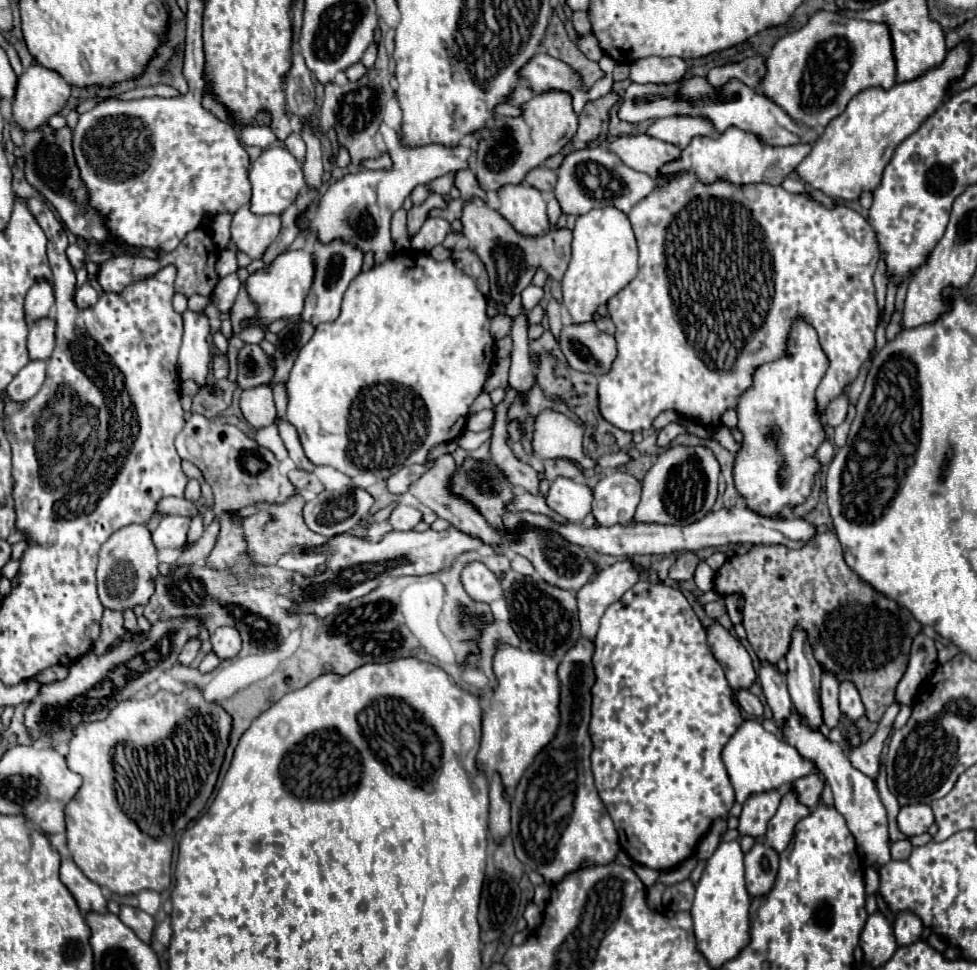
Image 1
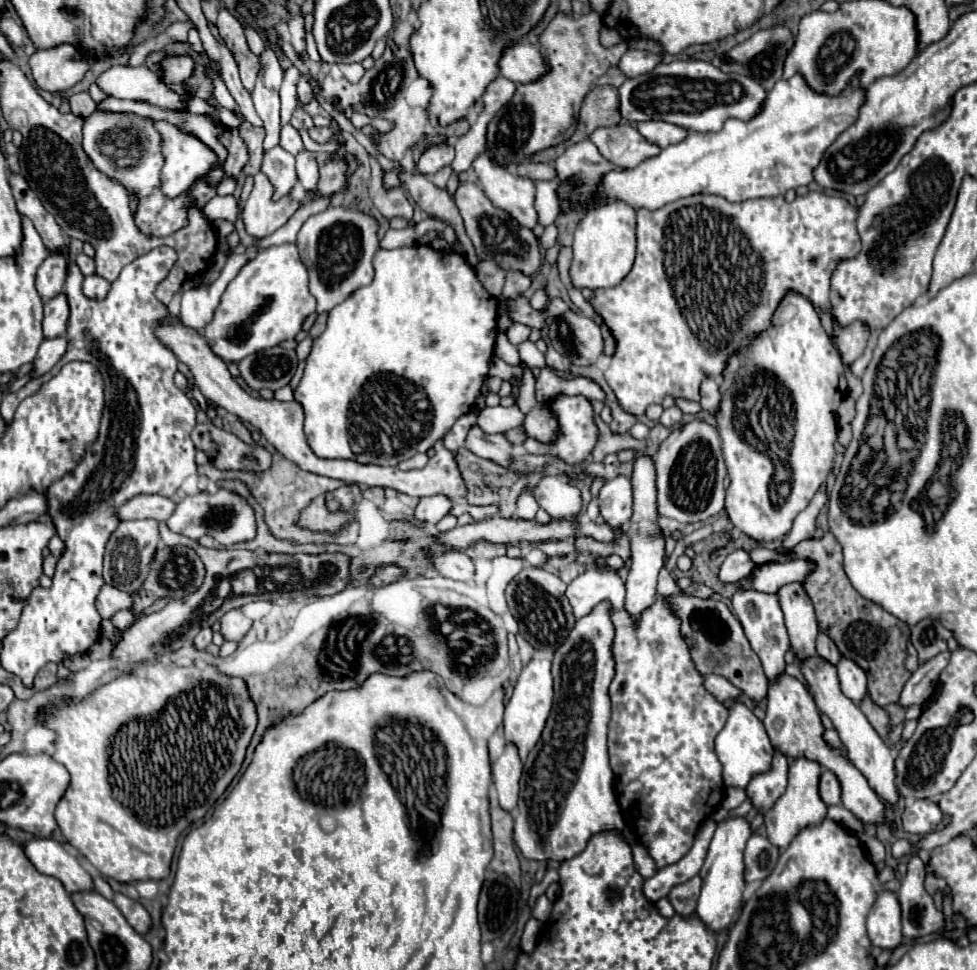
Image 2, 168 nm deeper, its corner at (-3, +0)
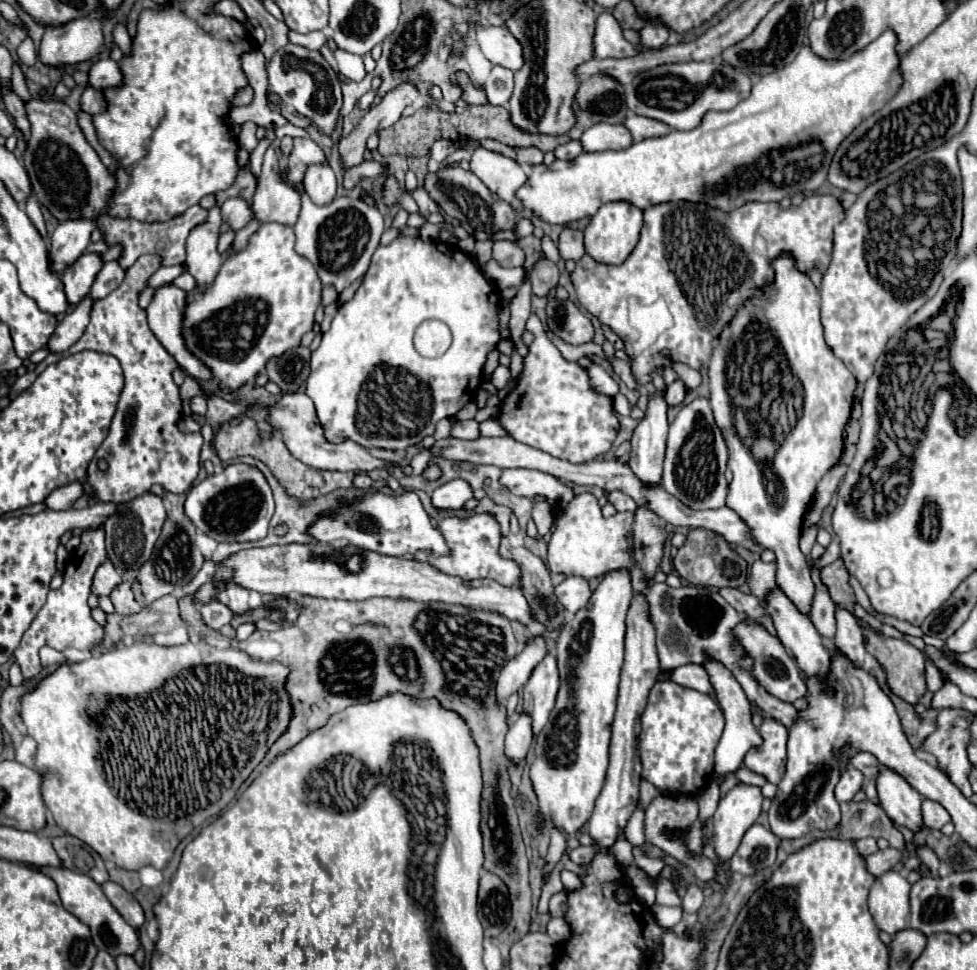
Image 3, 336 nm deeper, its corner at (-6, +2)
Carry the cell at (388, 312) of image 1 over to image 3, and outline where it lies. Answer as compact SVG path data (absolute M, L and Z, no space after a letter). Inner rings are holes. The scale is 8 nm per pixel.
M399 235L393 243L389 245L379 245L371 267L367 271L367 275L363 277L359 289L355 291L353 299L343 303L341 309L337 311L337 315L331 321L331 329L327 333L323 333L321 345L317 347L317 351L313 351L311 355L311 375L305 383L305 395L309 395L315 403L317 409L317 419L325 431L325 439L329 439L329 443L343 443L343 441L353 441L365 449L389 449L389 451L405 451L413 445L419 445L427 435L435 435L435 425L445 419L445 417L455 417L457 411L461 407L465 407L469 401L475 399L479 387L481 387L481 373L487 361L487 355L495 349L495 345L499 343L501 335L499 335L499 303L501 303L501 295L499 295L499 287L487 279L481 269L475 265L473 257L463 253L459 247L455 245L445 245L441 241L421 241L419 237L405 237ZM427 319L439 319L443 323L449 325L451 333L453 333L453 343L447 349L445 355L437 357L437 359L425 359L421 357L415 347L413 347L413 333L417 329L417 325L421 325Z

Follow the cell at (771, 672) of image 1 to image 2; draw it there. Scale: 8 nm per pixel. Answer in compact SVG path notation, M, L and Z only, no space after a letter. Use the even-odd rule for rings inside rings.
M744 589L744 591L734 593L732 605L734 605L734 613L740 619L754 653L762 661L766 677L774 679L774 677L778 677L778 673L784 673L784 653L790 649L790 641L788 641L784 615L782 615L778 597L772 593L760 593L754 589Z

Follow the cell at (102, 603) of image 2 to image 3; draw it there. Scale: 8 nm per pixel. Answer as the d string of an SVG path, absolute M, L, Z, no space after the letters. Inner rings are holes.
M105 561L105 563L97 569L97 573L95 573L95 579L93 579L93 585L91 585L93 595L97 595L97 597L101 597L101 595L111 595L111 591L113 591L117 585L121 585L119 573L117 573L115 567L111 565L111 561Z

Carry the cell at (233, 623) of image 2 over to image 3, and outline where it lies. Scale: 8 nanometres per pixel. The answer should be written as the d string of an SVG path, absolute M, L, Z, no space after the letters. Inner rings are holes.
M227 583L227 585L219 585L219 601L223 605L227 605L237 617L245 615L249 611L249 591L243 589L243 587L237 587L233 583Z

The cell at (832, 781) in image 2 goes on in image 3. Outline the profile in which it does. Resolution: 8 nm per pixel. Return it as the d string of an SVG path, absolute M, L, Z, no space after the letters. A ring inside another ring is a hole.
M847 767L843 773L841 773L841 779L835 787L835 797L837 801L851 801L853 795L861 789L863 785L863 773L853 769L853 767Z

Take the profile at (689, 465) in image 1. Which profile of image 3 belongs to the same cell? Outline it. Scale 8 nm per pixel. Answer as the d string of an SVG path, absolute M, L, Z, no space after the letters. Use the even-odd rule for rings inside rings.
M695 399L693 403L681 407L679 415L669 427L667 453L663 465L663 487L693 511L717 509L725 505L725 491L727 491L725 469L727 469L727 447L713 419L709 401Z

